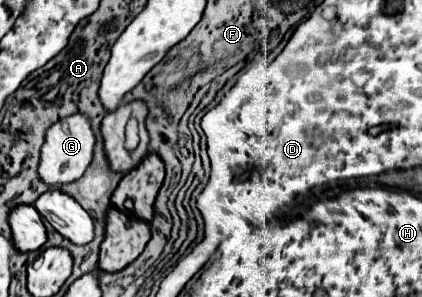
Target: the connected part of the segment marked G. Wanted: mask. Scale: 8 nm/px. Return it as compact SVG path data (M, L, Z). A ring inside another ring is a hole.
M75 113L75 115L69 115L65 119L57 121L55 125L51 125L47 129L45 145L41 147L41 161L39 161L39 169L37 169L39 179L49 187L77 181L91 163L93 145L95 145L95 135L93 135L93 131L89 127L89 119L85 115Z

